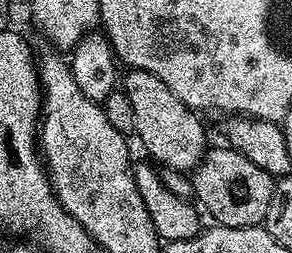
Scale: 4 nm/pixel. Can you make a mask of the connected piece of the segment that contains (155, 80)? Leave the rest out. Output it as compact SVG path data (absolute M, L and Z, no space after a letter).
M130 68L129 71L127 71L127 76L124 77L124 75L121 77L120 80L120 88L121 91L126 92L128 96L128 102L132 104L132 118L134 119L134 131L133 135L135 137L138 136L138 140L140 143L142 143L142 148L144 151L147 152L149 159L153 161L155 165L161 166L163 168L171 168L172 170L180 170L181 172L189 173L191 170L198 167L201 159L203 156L206 155L208 151L208 143L206 144L206 128L204 125L202 125L202 120L197 111L195 109L190 108L185 104L184 102L180 102L180 98L176 98L176 94L172 94L172 90L170 89L170 84L167 83L163 77L157 76L156 74L152 74L151 72L145 72L143 68Z

